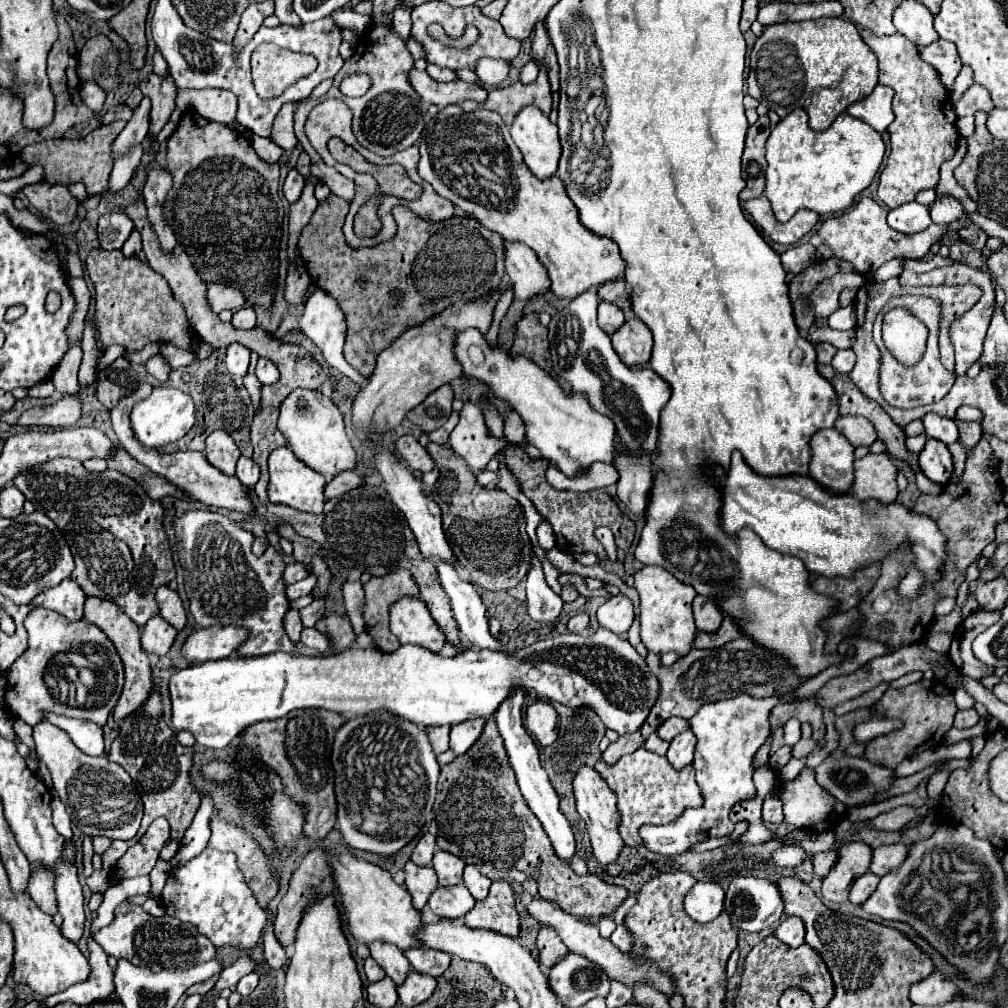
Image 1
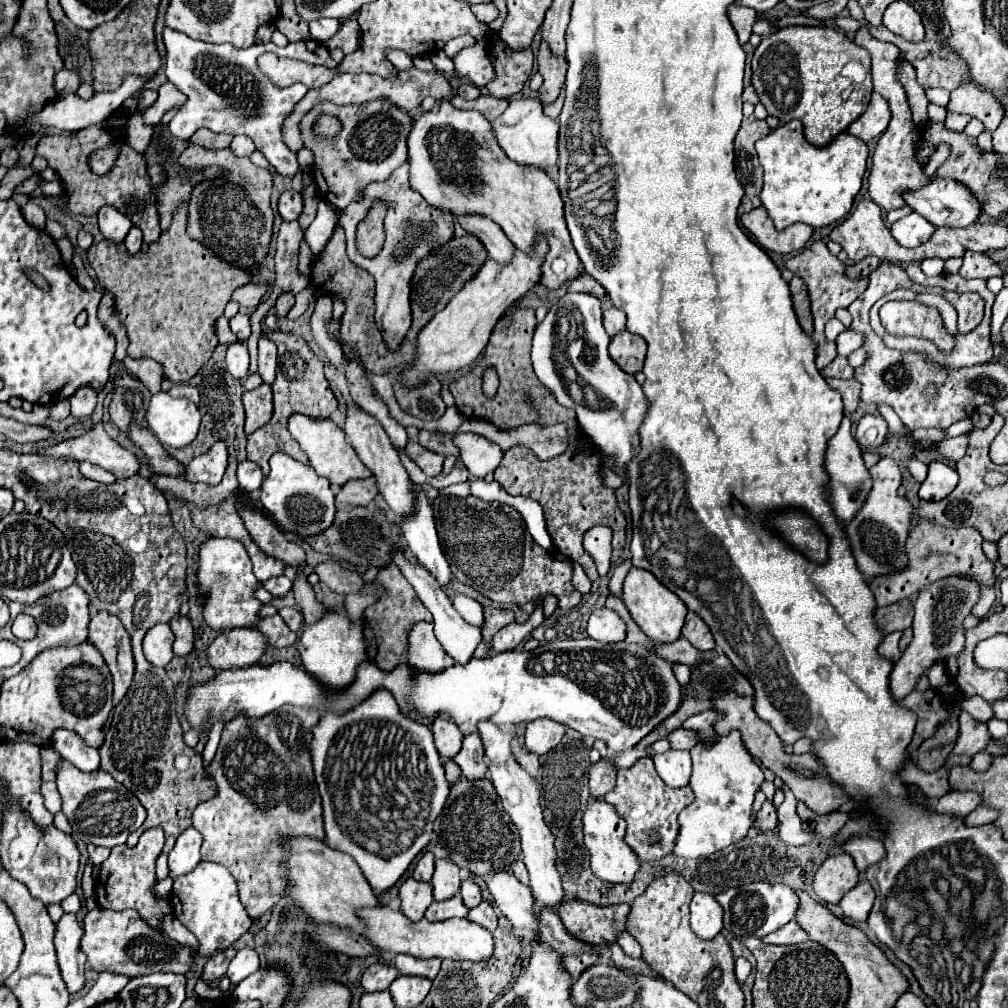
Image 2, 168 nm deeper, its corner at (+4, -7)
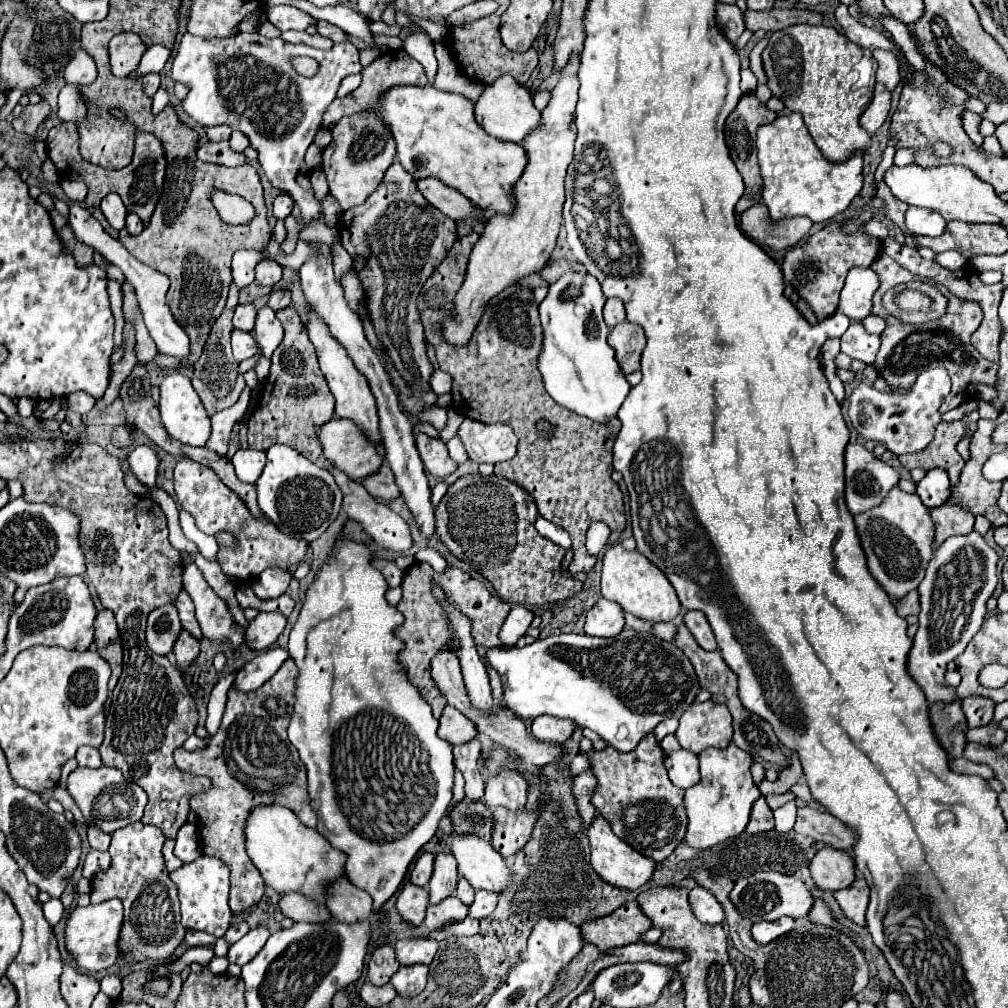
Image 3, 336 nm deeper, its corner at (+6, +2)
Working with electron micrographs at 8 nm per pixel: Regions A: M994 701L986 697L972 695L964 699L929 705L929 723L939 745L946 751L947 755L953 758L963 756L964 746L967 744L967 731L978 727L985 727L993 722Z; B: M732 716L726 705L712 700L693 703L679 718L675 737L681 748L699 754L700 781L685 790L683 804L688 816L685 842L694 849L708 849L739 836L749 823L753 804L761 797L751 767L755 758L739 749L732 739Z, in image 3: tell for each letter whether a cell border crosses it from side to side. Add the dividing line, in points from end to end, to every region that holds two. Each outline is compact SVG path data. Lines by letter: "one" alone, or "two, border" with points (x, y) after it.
A: two, border (961, 699), (961, 710), (969, 728)
B: two, border (730, 741), (726, 746), (710, 746), (703, 748), (698, 753)

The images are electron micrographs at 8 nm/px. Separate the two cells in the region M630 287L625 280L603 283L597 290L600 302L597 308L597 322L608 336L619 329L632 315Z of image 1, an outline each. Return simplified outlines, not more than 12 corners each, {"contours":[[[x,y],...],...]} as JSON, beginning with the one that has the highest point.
{"contours":[[[625,280],[603,283],[600,300],[632,315],[630,287]],[[600,300],[597,322],[612,336],[628,315],[617,305]]]}

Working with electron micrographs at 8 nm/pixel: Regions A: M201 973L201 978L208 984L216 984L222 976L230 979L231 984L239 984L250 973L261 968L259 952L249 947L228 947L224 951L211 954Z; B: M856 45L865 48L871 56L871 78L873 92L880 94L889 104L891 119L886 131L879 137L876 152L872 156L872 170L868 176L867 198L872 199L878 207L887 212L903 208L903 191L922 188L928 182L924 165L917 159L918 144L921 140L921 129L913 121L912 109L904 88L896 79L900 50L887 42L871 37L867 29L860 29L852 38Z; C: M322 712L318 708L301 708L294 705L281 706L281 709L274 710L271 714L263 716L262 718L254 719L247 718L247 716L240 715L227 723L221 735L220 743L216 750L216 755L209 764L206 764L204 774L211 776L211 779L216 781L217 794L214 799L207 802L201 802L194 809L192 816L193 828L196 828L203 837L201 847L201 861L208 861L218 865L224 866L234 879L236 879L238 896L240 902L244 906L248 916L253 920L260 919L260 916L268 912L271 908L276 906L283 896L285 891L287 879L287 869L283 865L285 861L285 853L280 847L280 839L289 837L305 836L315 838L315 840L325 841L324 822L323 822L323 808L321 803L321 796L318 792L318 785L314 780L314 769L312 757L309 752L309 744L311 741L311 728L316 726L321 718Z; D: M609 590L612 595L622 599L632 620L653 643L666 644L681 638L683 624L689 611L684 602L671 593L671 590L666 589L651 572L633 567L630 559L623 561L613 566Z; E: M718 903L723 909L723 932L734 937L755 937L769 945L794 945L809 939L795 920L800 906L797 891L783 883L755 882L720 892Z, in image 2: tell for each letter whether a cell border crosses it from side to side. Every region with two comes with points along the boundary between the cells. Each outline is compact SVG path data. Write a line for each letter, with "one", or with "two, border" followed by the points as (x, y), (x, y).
A: two, border (237, 948), (227, 965), (225, 975)
B: one
C: one
D: two, border (632, 567), (623, 578), (621, 597)
E: two, border (794, 919), (767, 933), (762, 938)

